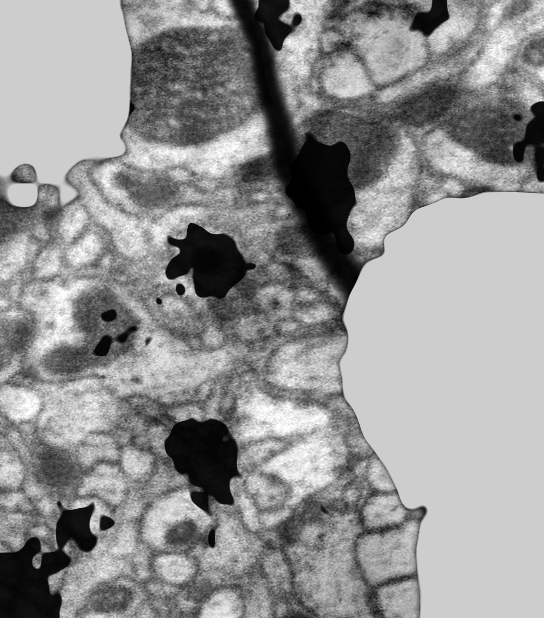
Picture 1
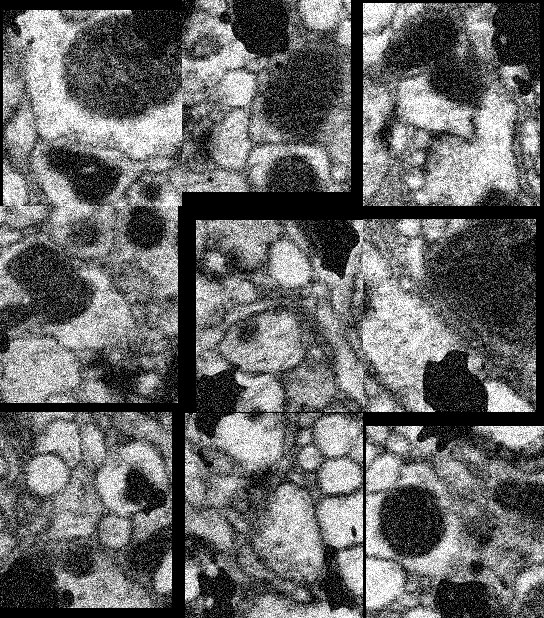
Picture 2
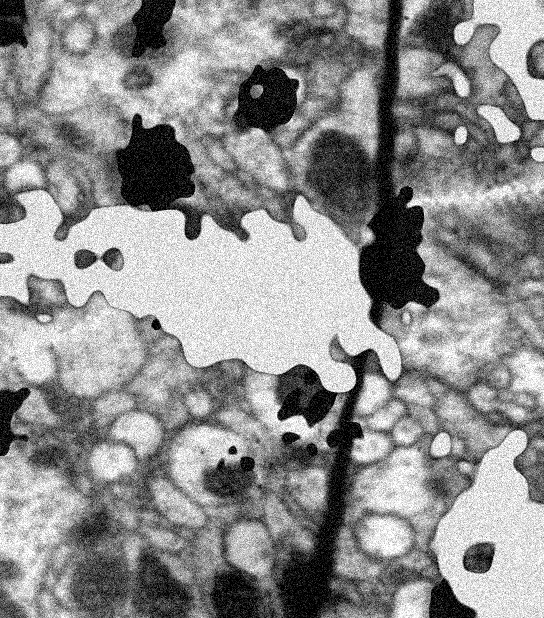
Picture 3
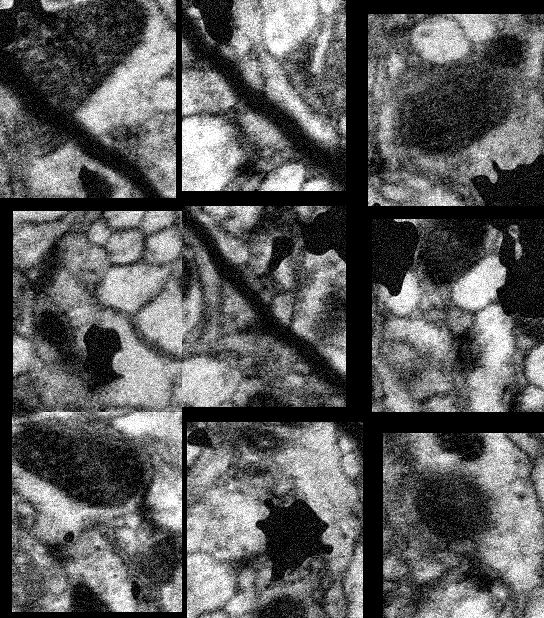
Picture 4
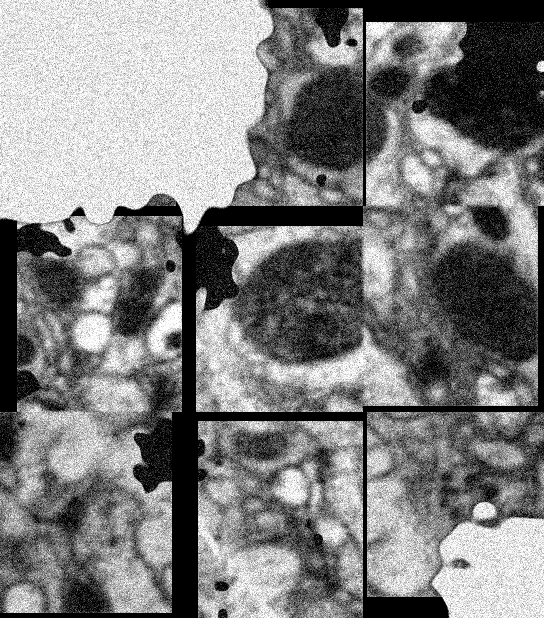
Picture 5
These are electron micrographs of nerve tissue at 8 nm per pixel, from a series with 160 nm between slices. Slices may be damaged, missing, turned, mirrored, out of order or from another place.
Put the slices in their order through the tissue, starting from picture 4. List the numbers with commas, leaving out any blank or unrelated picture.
4, 5, 1, 2, 3

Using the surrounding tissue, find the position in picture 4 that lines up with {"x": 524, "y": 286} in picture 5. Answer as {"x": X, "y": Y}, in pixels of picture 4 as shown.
{"x": 497, "y": 489}

